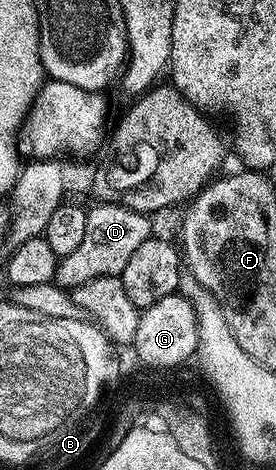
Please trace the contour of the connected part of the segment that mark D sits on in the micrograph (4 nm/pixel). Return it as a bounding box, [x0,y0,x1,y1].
[55,202,153,292]

